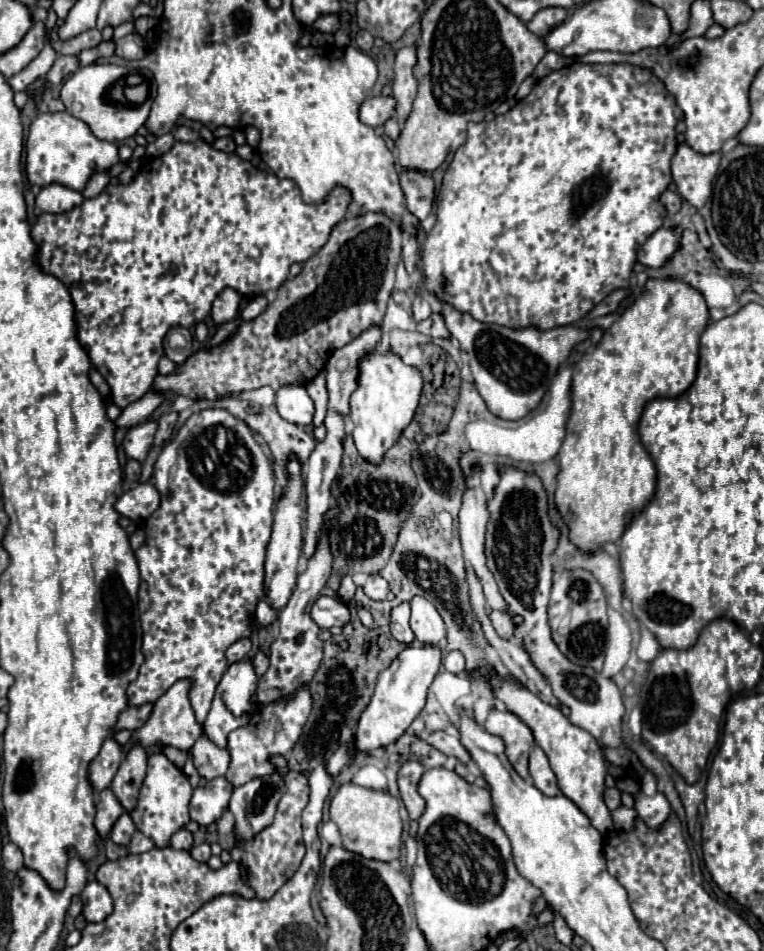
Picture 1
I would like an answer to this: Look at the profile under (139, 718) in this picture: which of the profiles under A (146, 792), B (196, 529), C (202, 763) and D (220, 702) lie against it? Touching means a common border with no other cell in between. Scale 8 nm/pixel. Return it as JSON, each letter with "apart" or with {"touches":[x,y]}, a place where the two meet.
{"A":"apart","B":{"touches":[141,704]},"C":"apart","D":"apart"}

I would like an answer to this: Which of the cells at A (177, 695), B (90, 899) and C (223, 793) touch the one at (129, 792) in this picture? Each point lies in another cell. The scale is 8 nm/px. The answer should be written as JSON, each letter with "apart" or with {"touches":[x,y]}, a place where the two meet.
{"A":{"touches":[140,744]},"B":"apart","C":"apart"}

